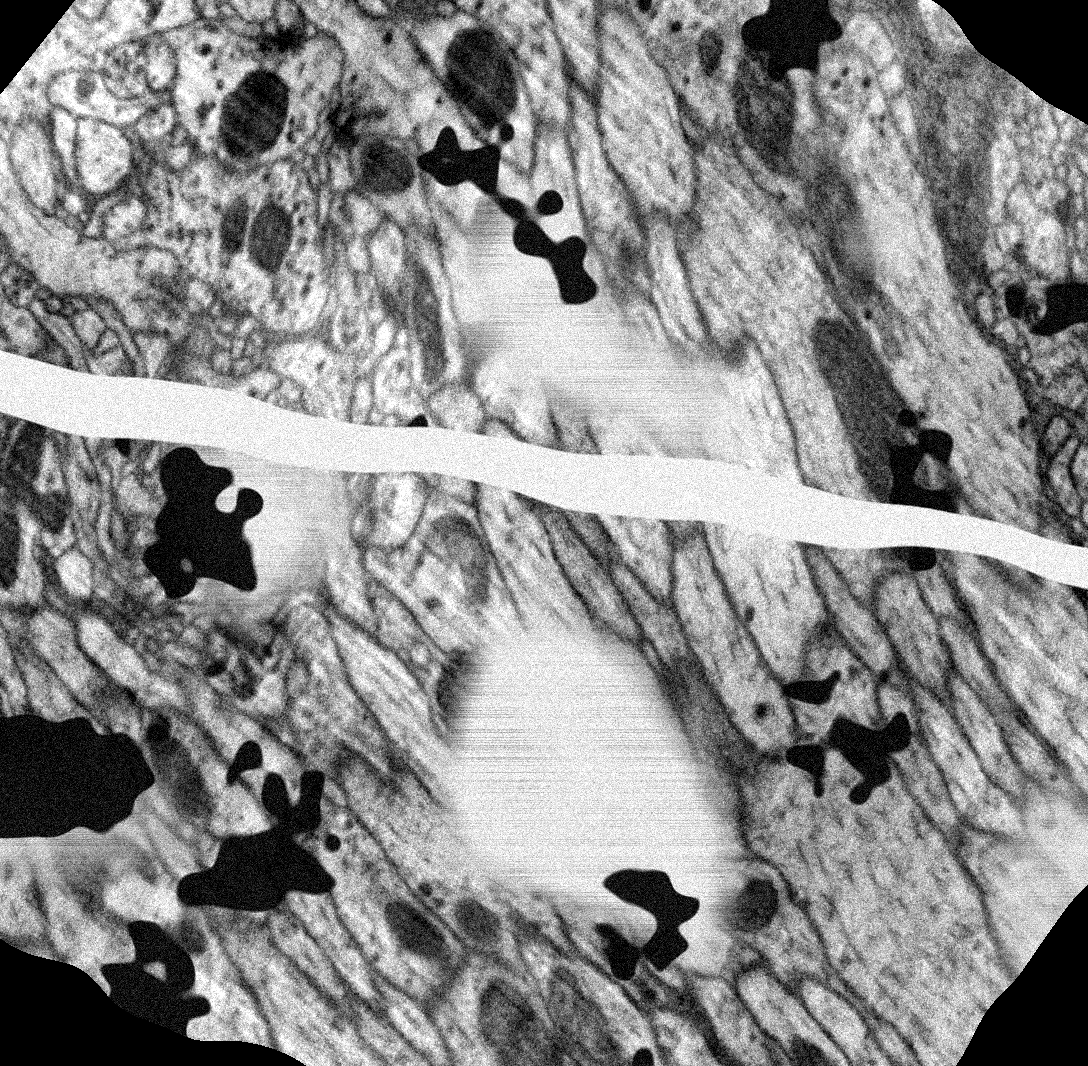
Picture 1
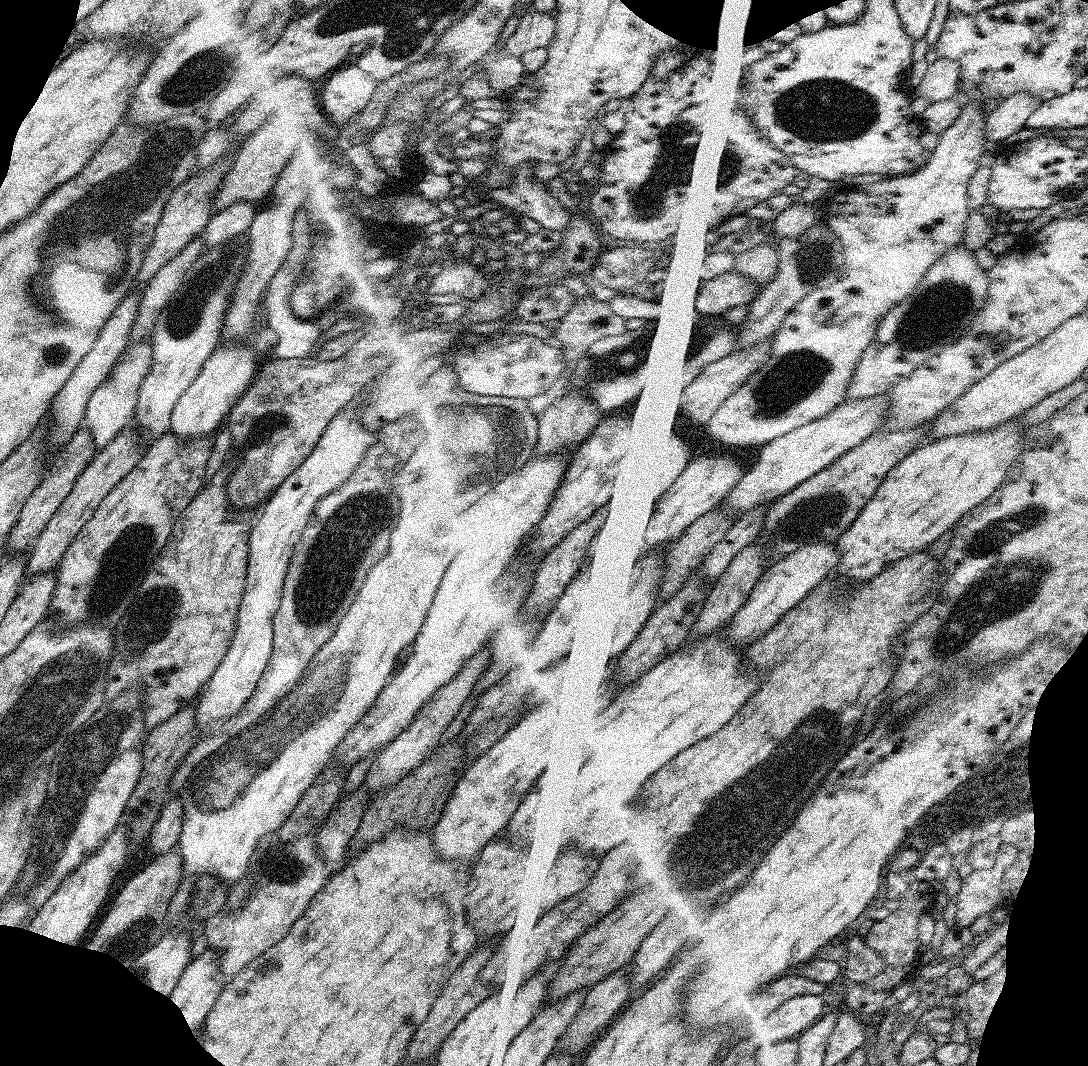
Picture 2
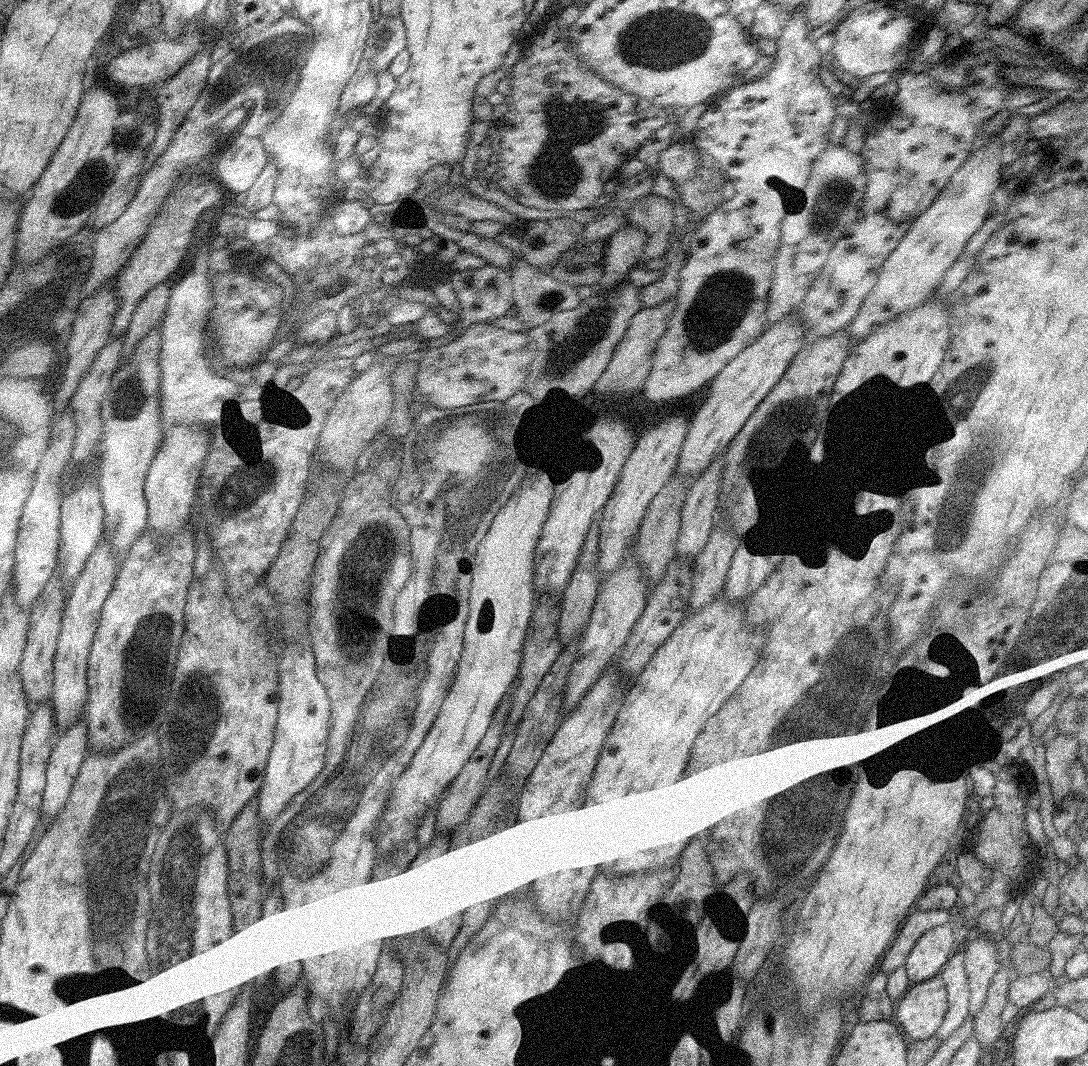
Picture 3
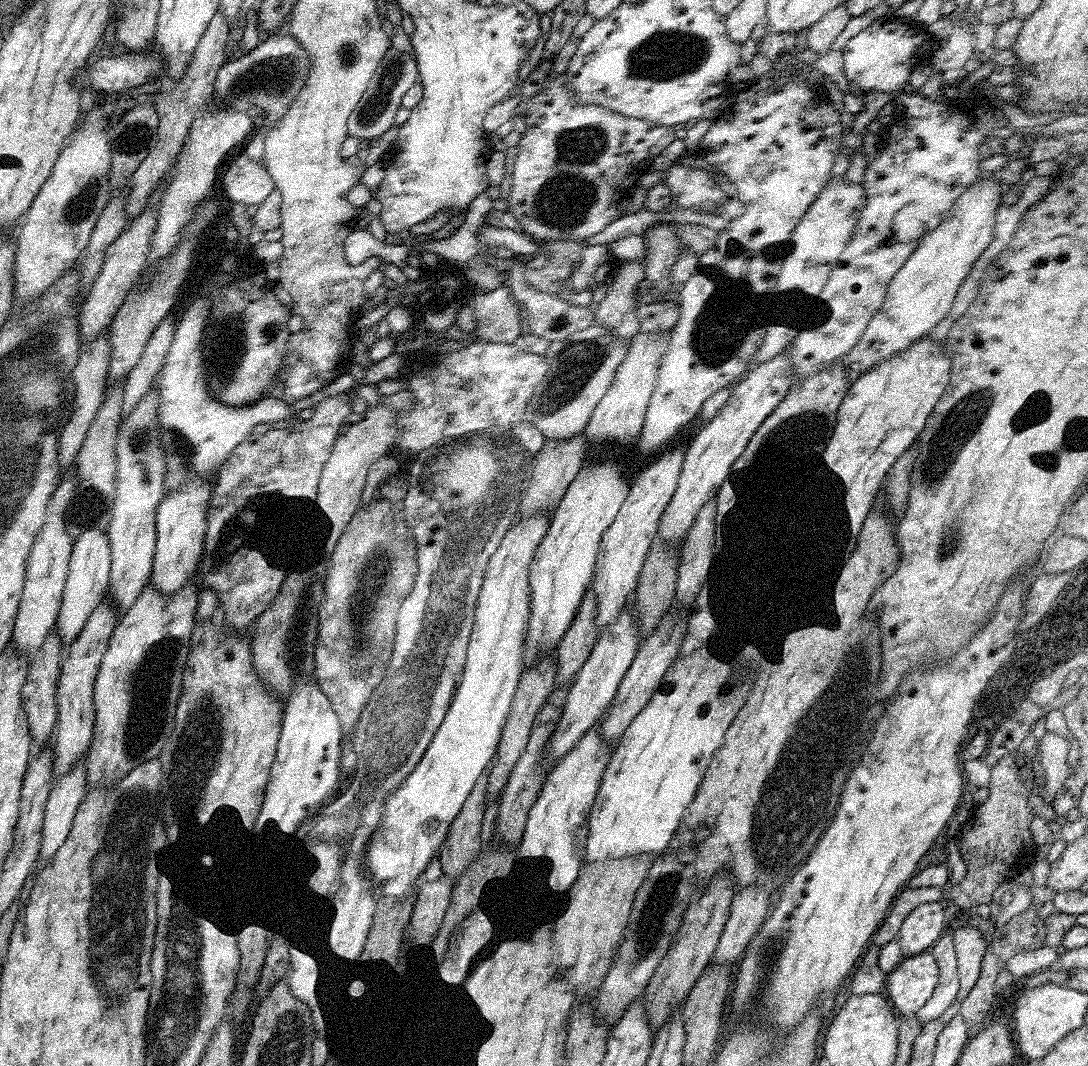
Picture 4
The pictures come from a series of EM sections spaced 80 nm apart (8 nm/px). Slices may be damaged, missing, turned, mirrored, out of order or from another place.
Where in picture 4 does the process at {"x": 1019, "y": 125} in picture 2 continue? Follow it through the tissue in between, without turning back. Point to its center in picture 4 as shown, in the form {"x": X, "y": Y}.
{"x": 820, "y": 40}

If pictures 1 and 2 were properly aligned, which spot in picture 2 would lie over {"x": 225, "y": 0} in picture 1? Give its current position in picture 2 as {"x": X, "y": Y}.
{"x": 939, "y": 45}

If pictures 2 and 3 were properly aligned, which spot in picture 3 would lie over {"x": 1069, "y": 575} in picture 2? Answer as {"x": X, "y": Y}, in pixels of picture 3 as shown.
{"x": 1043, "y": 409}

